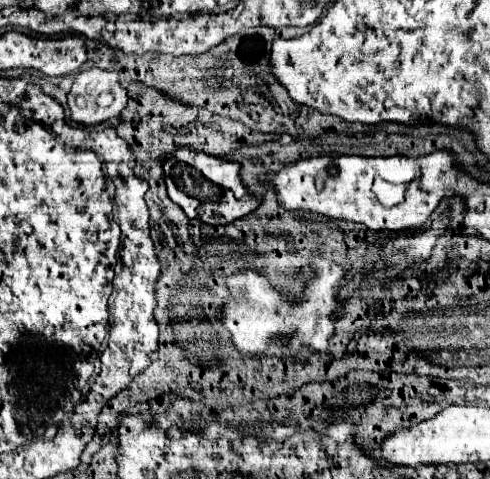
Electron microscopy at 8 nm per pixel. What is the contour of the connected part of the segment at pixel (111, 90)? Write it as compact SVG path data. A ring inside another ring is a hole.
M91 67L91 69L81 71L75 77L75 83L73 83L71 91L67 93L67 103L69 103L69 109L71 109L71 119L75 123L97 125L97 123L103 123L107 119L117 117L125 109L125 105L127 105L127 91L121 87L117 73Z

